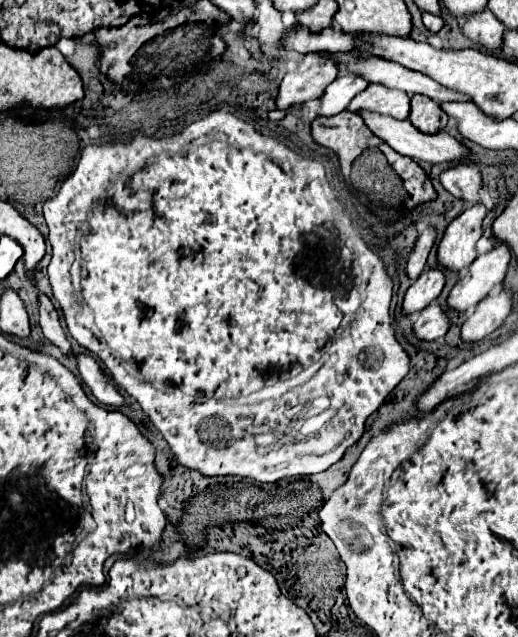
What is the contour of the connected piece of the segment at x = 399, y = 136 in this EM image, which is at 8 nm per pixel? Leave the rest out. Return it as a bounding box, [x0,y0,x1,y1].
[360,112,472,164]

